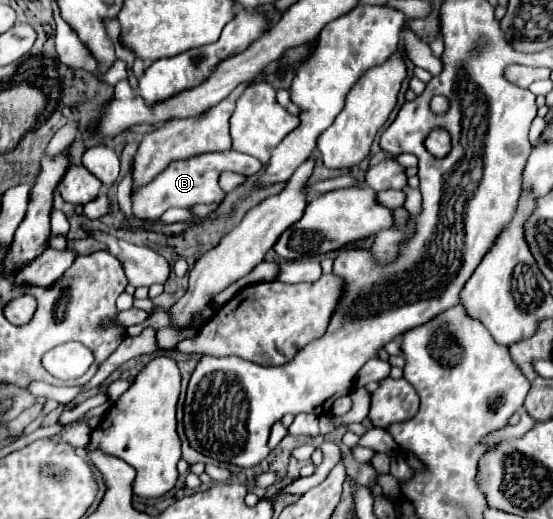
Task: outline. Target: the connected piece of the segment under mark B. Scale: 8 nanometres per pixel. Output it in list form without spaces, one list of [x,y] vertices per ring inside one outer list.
[[[236,150],[200,154],[200,156],[188,158],[188,160],[174,160],[152,182],[132,190],[132,214],[140,220],[160,220],[160,216],[170,208],[190,208],[196,204],[222,202],[224,192],[218,186],[220,172],[230,170],[230,172],[238,172],[242,176],[251,177],[261,168],[262,164],[259,160],[254,160],[254,157],[236,152]]]

